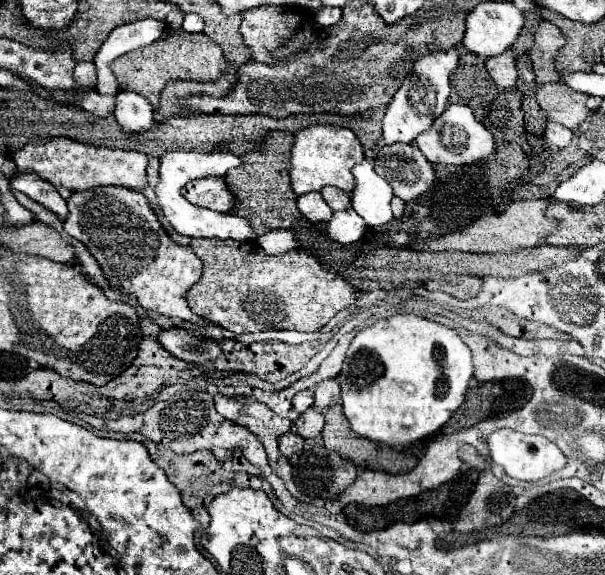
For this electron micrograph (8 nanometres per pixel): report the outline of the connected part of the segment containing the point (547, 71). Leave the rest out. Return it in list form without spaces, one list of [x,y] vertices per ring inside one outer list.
[[[541,20],[539,28],[535,32],[535,44],[529,50],[529,58],[533,62],[533,72],[535,72],[539,84],[559,82],[559,74],[555,70],[555,56],[565,46],[565,42],[567,42],[565,36],[561,34],[561,30],[555,24]]]

